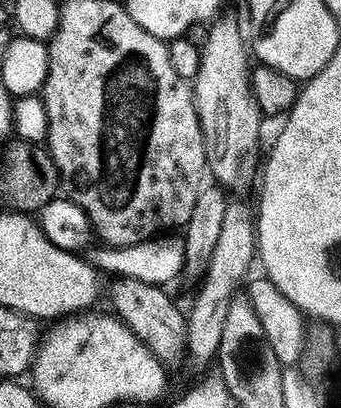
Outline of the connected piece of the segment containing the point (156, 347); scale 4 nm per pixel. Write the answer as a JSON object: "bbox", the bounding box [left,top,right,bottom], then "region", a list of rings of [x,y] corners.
{"bbox":[110,276,187,364],"region":[[[127,276],[115,277],[110,288],[110,302],[114,309],[113,313],[123,324],[128,325],[142,344],[148,346],[149,350],[158,360],[164,364],[176,362],[186,354],[187,324],[185,313],[176,306],[169,294],[159,285],[140,282],[139,279]]]}

